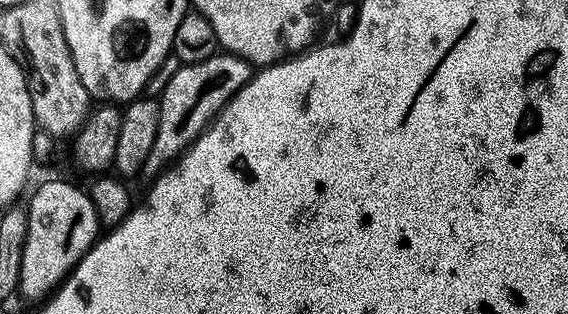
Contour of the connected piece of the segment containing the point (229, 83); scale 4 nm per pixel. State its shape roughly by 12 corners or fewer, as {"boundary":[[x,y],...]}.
{"boundary":[[228,53],[186,63],[159,94],[147,164],[182,155],[248,85],[253,64]]}

